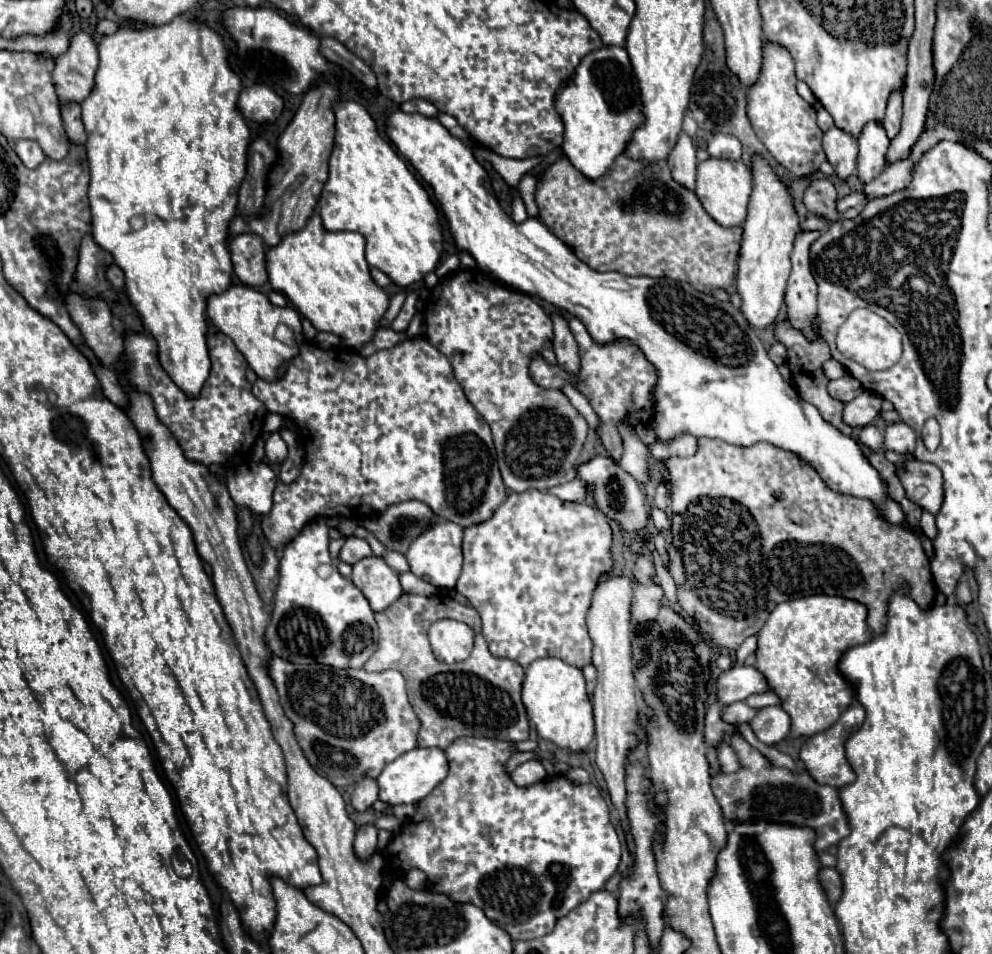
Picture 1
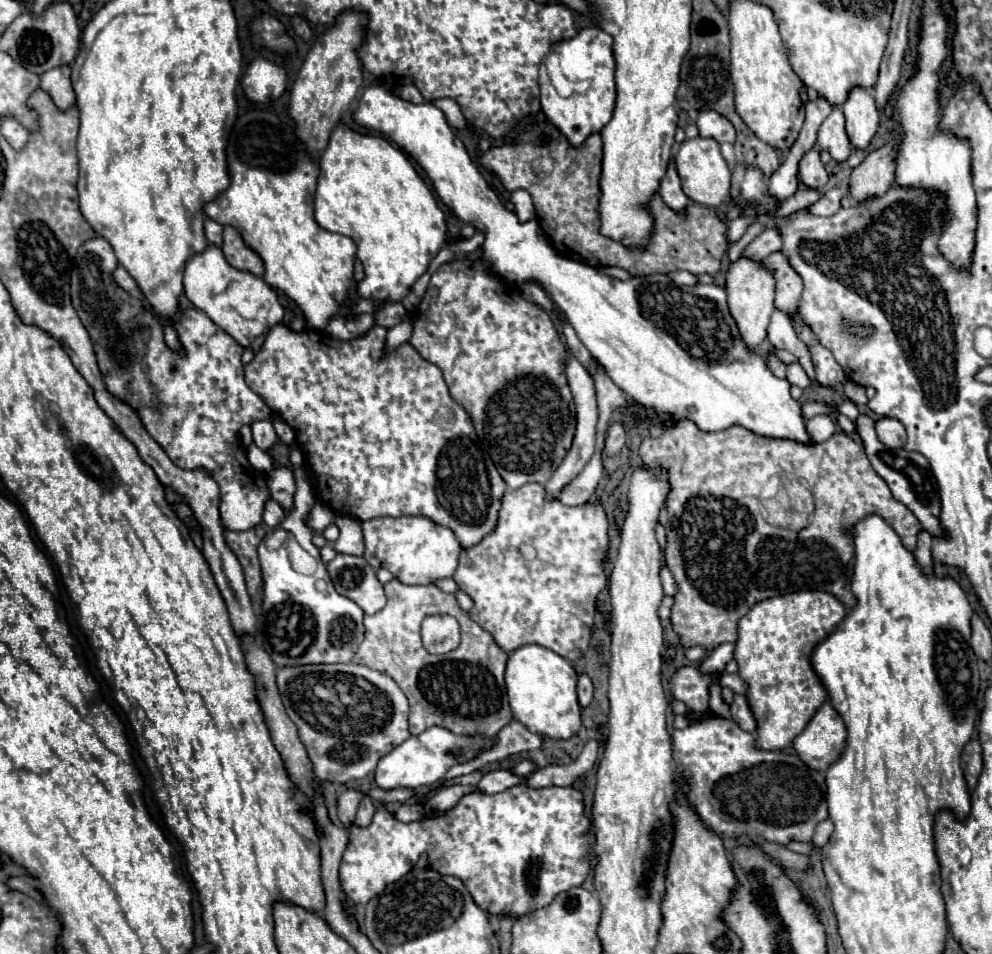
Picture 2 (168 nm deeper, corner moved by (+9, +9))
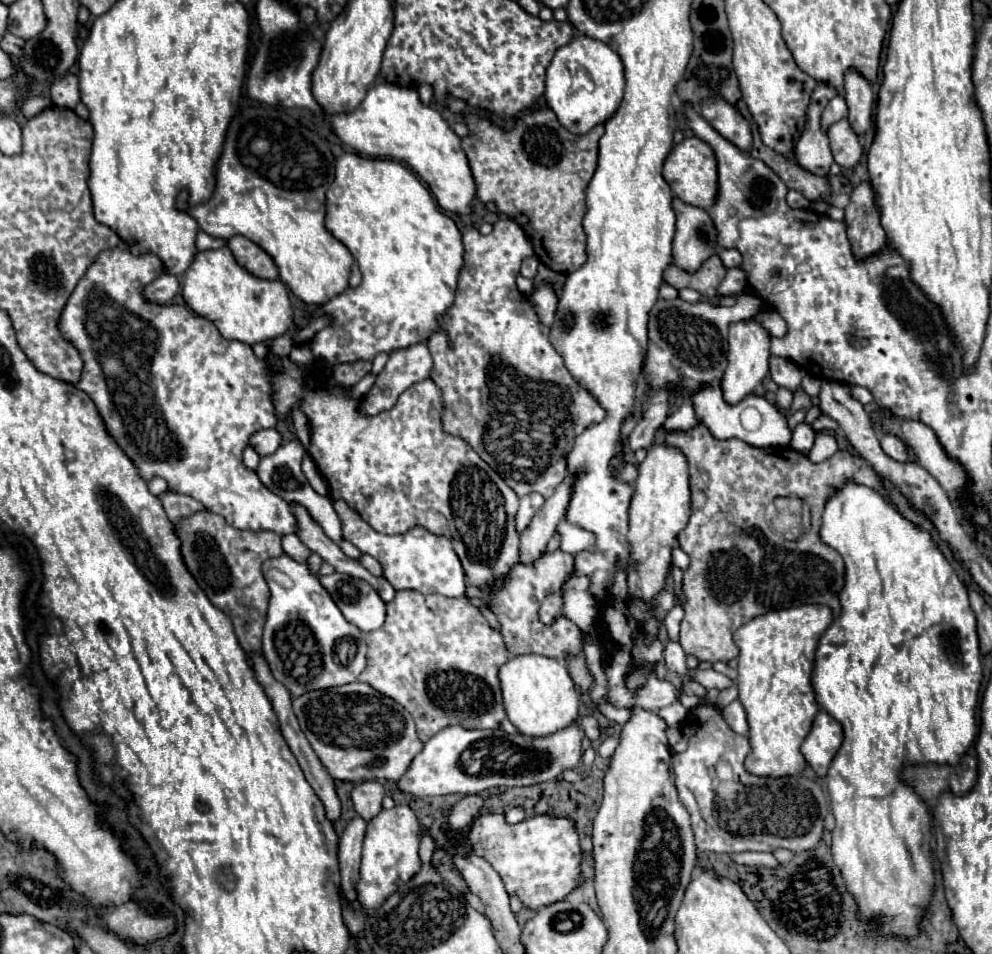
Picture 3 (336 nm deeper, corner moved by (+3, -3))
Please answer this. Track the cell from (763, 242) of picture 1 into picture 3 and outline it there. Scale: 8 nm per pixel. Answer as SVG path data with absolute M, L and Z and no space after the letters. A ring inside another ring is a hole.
M757 315L741 319L729 327L729 365L723 375L723 397L727 403L739 403L745 395L753 393L755 387L763 381L763 377L769 371L767 367L767 361L771 357L769 345L771 345L771 335L761 325Z

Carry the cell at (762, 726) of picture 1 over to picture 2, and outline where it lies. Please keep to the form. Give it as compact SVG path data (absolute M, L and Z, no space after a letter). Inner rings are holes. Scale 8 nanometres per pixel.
M739 693L735 695L735 699L731 703L731 719L737 721L737 725L743 731L749 731L749 733L753 733L755 727L757 727L755 719L753 719L753 713L751 713L751 709L747 705L747 699L743 695L739 695Z

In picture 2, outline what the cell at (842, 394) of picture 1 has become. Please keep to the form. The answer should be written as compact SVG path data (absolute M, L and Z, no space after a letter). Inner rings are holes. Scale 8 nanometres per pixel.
M779 309L773 311L773 317L771 317L771 323L769 323L767 335L769 335L769 341L773 343L775 349L791 351L791 353L797 357L799 365L801 365L801 367L805 369L805 373L809 375L809 379L815 383L815 369L813 369L813 363L811 363L809 349L807 349L807 345L797 337L797 333L795 333L795 329L793 329L789 317L787 317L783 311L779 311Z

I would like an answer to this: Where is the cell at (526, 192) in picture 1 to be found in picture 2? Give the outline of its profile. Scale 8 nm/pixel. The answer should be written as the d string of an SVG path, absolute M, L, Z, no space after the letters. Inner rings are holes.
M523 189L513 191L509 201L515 205L515 213L517 213L521 223L535 219L535 209L533 209L533 203L531 203L531 195L527 191L523 191Z

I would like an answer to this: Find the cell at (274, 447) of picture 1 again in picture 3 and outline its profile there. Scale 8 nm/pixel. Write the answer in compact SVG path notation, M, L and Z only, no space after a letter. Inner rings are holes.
M263 429L263 431L257 431L253 437L251 437L251 447L261 455L271 455L279 449L281 445L281 435L277 429Z

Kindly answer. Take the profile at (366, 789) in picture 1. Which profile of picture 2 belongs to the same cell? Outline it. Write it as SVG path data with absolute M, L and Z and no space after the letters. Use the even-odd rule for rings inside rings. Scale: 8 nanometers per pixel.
M345 791L341 797L339 797L339 821L343 823L343 827L347 829L353 821L355 821L355 813L357 813L357 807L359 807L359 801L361 801L363 793L361 791Z

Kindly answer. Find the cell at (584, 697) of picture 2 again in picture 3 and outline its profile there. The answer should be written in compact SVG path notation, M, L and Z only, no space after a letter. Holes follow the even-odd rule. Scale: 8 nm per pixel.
M585 717L585 721L581 723L581 727L585 729L585 733L587 733L587 737L591 741L597 741L601 737L601 727L599 727L599 723L597 723L595 717Z

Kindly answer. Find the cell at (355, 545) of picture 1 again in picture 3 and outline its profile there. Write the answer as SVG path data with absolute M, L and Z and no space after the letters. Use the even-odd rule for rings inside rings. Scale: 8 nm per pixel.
M363 553L363 555L359 557L359 563L361 563L369 573L373 573L373 575L381 575L381 565L379 565L379 561L373 559L373 557L369 557L367 553Z

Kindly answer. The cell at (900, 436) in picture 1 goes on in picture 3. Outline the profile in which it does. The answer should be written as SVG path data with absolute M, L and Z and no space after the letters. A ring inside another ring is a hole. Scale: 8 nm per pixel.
M885 433L881 437L881 449L895 461L907 461L907 445L899 439L899 437L893 437L891 433Z

